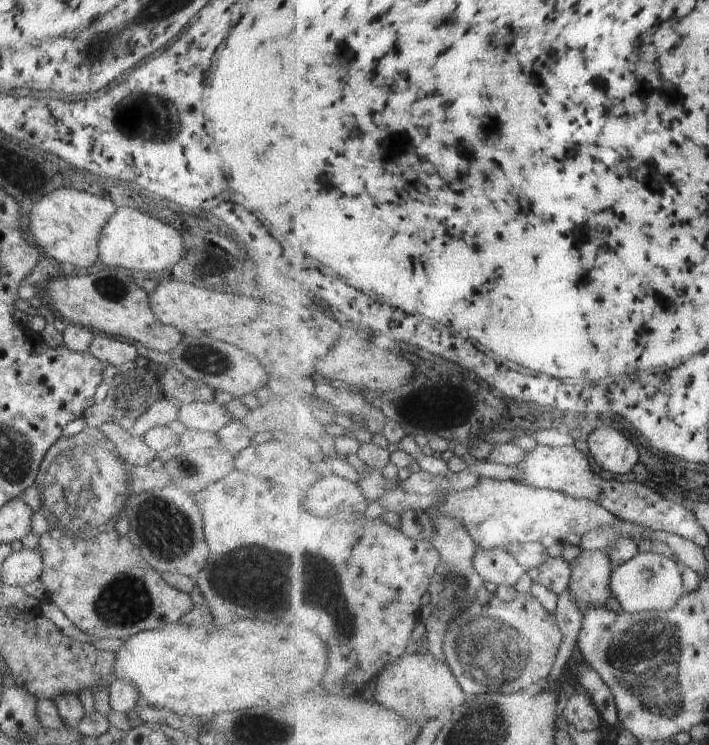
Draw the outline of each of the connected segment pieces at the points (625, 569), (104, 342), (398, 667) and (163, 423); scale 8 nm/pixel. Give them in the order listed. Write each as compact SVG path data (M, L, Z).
M637 552L635 557L613 572L613 594L622 603L625 611L632 613L672 610L684 598L686 582L684 572L674 558L658 552Z
M104 334L95 335L88 353L100 363L113 366L134 362L139 356L132 344L120 342L115 337Z
M417 652L408 654L383 669L371 688L374 700L382 706L398 712L410 722L418 722L424 728L428 718L438 718L446 710L458 710L469 694L462 688L454 671L434 653Z
M161 398L155 404L149 407L149 410L136 418L134 426L127 430L131 436L142 439L146 432L155 427L168 427L168 425L177 420L176 401L168 398Z

